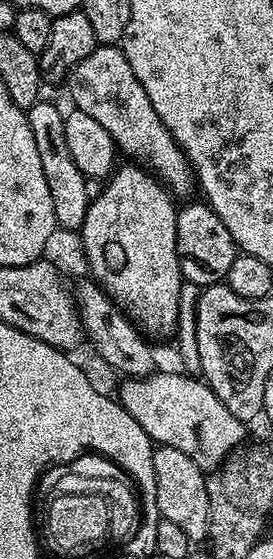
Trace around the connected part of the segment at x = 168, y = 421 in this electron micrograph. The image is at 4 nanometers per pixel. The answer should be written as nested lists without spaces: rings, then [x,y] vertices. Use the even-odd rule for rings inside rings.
[[[184,371],[160,372],[121,380],[118,392],[121,407],[134,415],[134,423],[138,423],[138,427],[142,427],[156,445],[174,447],[190,455],[190,459],[205,471],[220,468],[230,454],[245,444],[245,422],[230,415],[230,411],[226,411],[226,403],[222,403],[222,399],[218,399],[218,395],[214,395],[212,388],[199,376]]]

